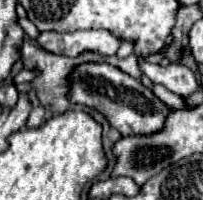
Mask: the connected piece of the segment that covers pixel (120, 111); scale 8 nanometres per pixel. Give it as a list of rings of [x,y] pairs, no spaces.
[[[82,64],[72,74],[70,100],[100,110],[122,136],[152,136],[160,132],[172,108],[154,96],[150,88],[110,64]]]

